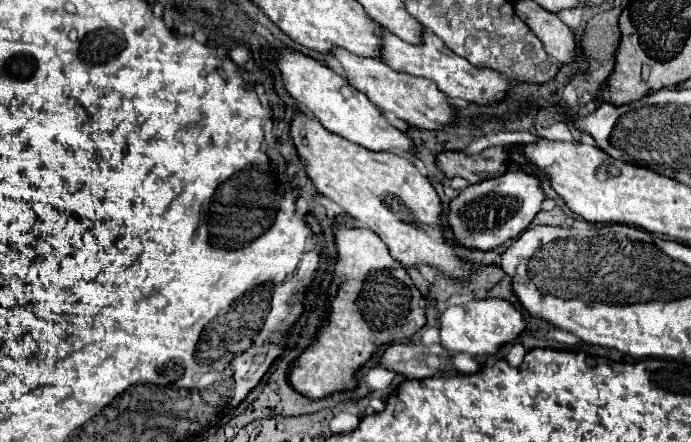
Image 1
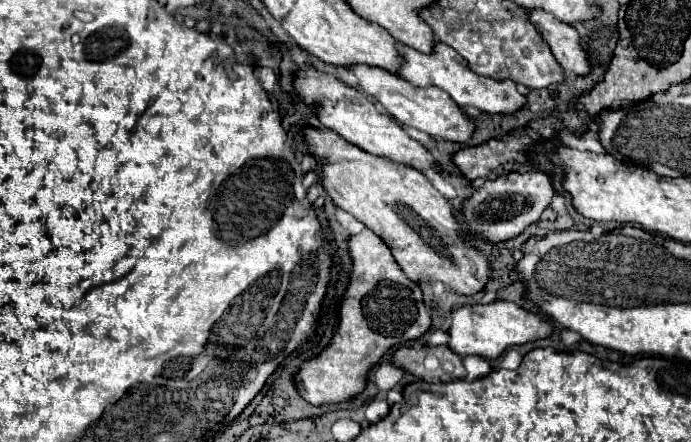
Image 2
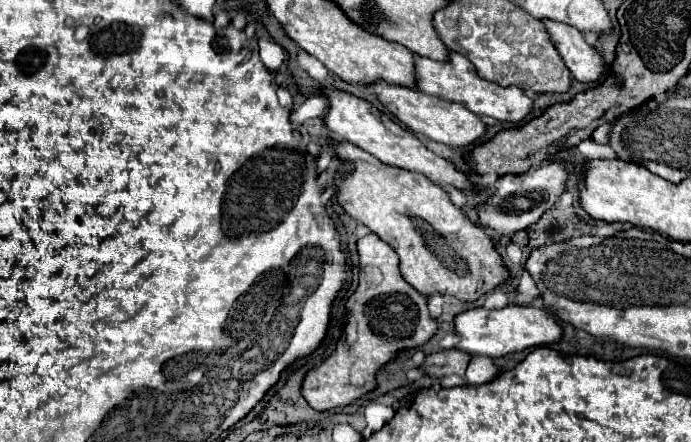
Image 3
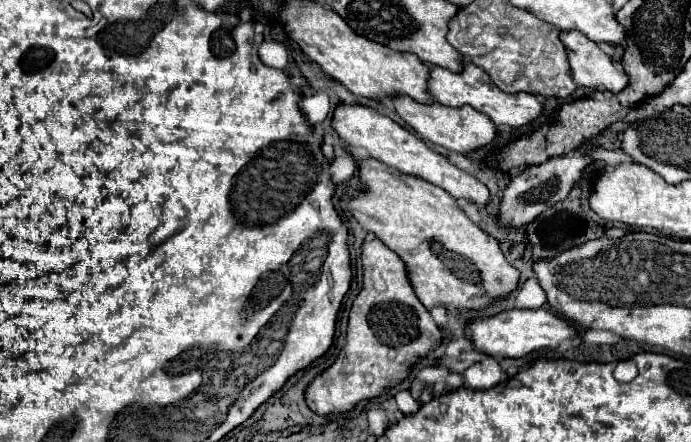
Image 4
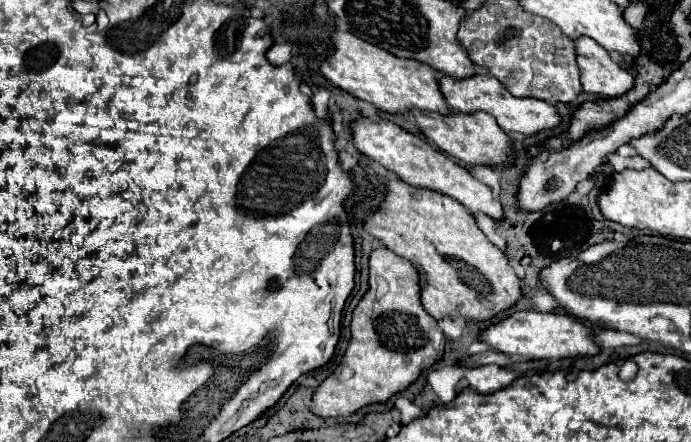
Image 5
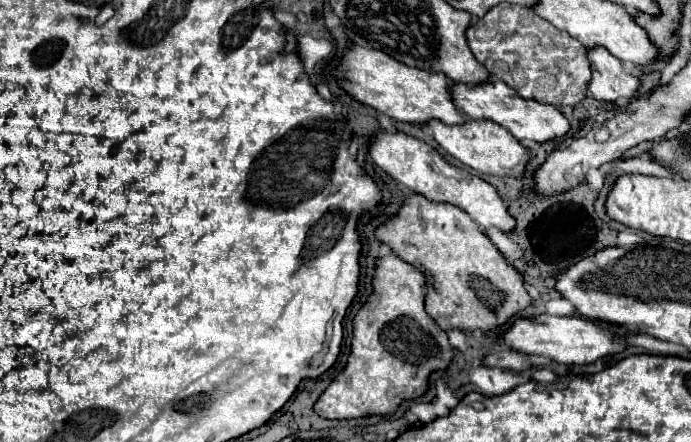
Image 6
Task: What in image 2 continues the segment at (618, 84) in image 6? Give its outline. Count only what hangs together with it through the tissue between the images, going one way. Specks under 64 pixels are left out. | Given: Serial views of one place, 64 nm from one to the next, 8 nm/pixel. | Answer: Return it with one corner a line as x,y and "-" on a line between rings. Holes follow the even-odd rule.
540,8
526,10
530,22
536,26
536,30
542,34
542,38
548,42
554,58
566,72
574,74
588,74
590,62
586,58
586,52
580,44
580,36
574,26
566,22
558,22
548,12
542,12

